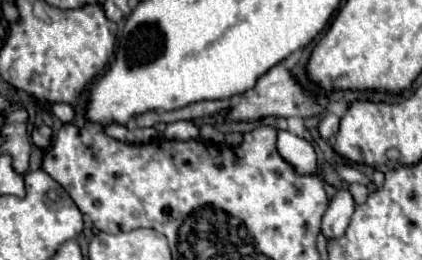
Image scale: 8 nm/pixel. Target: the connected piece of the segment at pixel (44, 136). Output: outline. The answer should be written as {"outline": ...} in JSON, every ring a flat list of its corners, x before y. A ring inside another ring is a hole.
{"outline":[[41,125,39,129,35,129,33,131,33,145,35,147,39,147,41,151,45,151,49,145,51,145,51,137,53,137,53,131,51,131,51,127,47,127,47,125]]}

